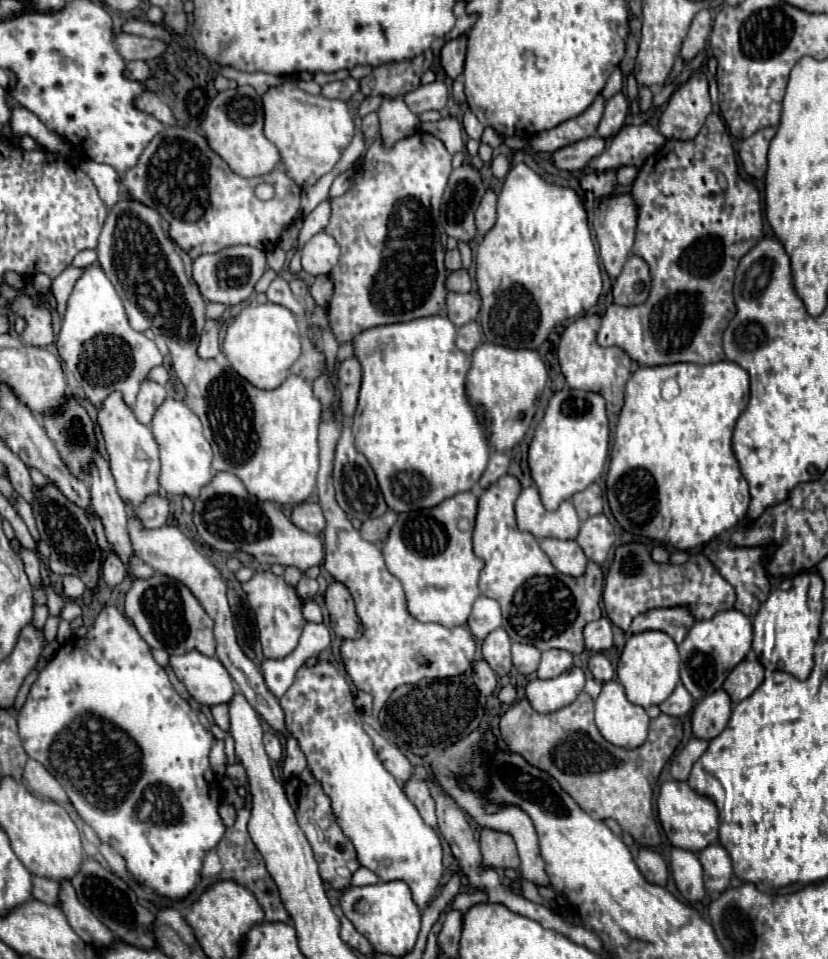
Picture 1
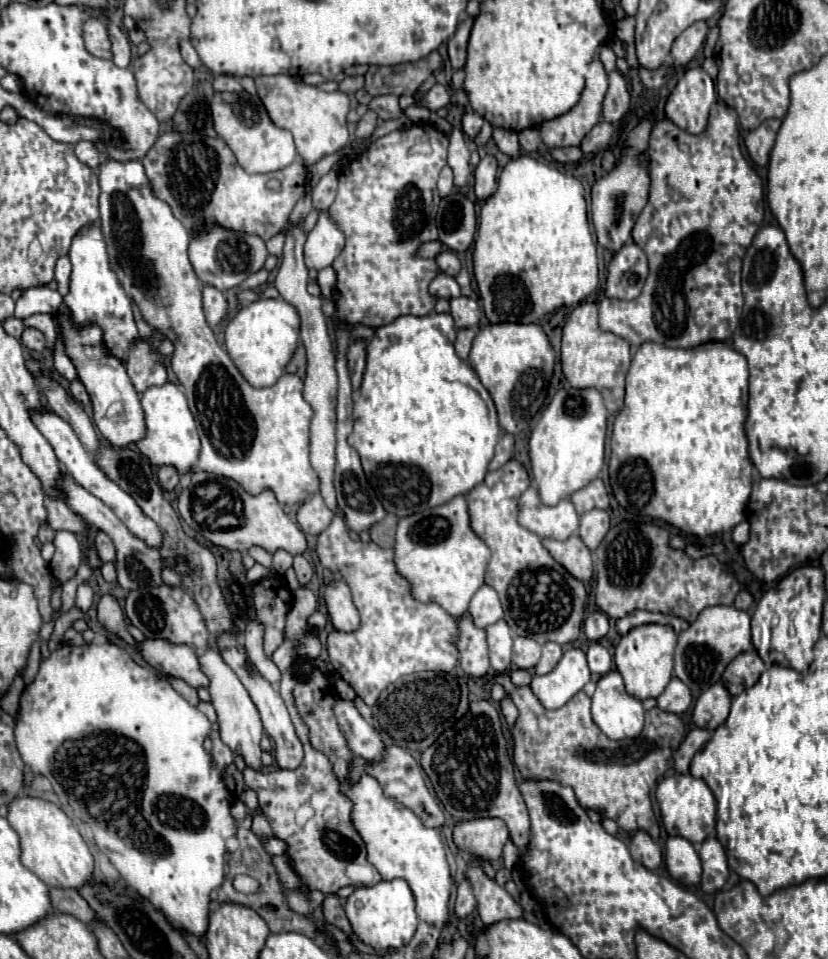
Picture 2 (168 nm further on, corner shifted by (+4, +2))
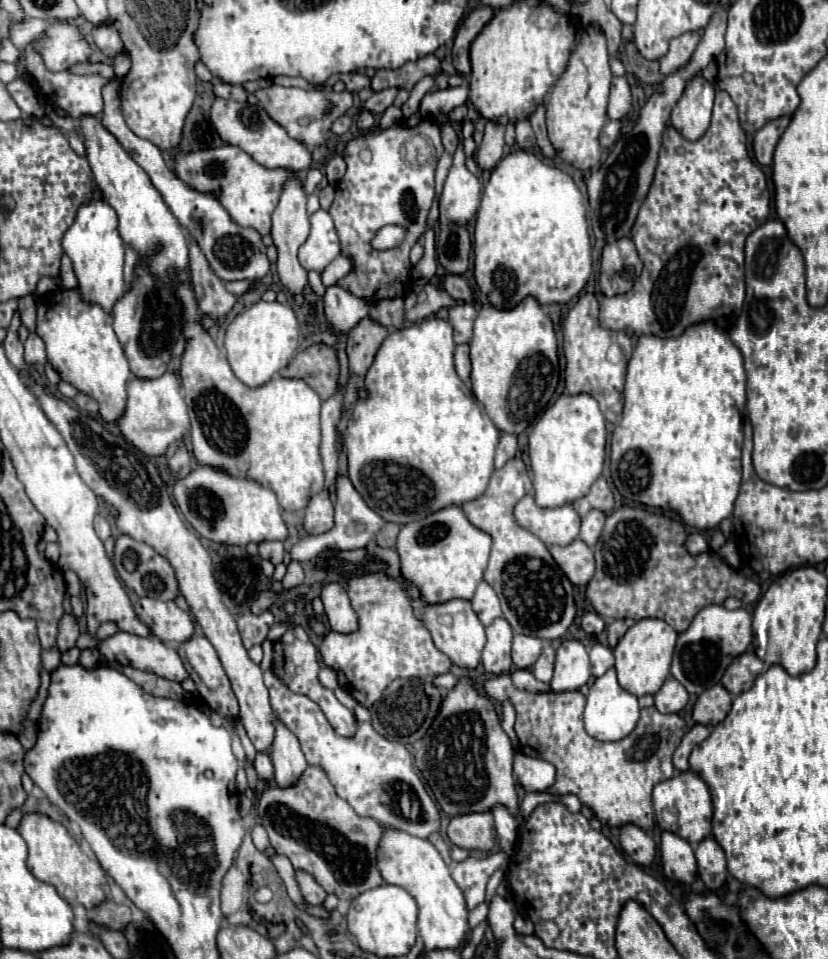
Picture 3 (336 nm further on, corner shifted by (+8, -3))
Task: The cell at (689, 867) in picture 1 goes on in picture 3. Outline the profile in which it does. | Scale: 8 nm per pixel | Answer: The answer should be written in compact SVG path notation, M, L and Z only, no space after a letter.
M673 832L661 836L661 864L667 878L691 884L697 876L697 862L689 842Z

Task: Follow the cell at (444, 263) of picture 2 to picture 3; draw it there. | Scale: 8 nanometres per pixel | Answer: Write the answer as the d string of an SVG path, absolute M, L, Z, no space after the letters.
M447 274L443 280L443 286L447 290L447 294L455 300L463 300L463 302L473 302L473 294L471 288L467 286L463 276L455 276L455 274Z

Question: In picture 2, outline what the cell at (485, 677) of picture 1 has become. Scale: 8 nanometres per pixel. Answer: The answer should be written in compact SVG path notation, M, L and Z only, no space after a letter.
M465 615L459 623L461 639L457 643L459 647L459 663L461 669L473 677L473 679L483 679L487 677L489 671L489 657L487 657L487 641L485 641L485 631L477 629L471 621L469 615Z

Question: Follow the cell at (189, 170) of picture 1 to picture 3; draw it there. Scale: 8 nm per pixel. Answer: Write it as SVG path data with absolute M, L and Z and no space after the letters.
M229 144L213 150L179 154L173 170L177 170L177 176L185 178L189 186L197 186L197 190L221 190L221 202L239 226L251 226L261 236L271 232L271 212L273 206L277 206L277 194L281 194L281 182L285 182L287 174L285 170L263 168L241 148Z

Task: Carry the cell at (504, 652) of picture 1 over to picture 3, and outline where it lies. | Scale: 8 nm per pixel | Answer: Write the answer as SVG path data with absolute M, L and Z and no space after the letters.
M497 618L487 626L487 644L481 658L481 664L487 672L499 676L511 670L511 640L513 630L505 618Z

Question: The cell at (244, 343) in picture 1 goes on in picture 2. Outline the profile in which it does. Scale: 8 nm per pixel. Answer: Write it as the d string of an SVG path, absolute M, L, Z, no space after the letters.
M259 299L243 307L225 329L225 345L231 361L237 365L239 373L253 387L269 387L283 373L291 361L299 341L299 315L283 299Z

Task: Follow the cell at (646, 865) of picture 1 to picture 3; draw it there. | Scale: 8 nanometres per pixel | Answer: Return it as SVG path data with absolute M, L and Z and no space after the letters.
M635 824L621 826L619 844L641 866L651 864L653 858L655 858L655 842L653 842L653 838L649 838L645 834L645 830L641 830Z

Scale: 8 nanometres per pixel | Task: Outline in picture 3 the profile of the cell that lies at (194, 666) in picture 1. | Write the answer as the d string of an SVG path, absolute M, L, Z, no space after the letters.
M115 632L113 636L105 638L105 640L99 640L97 644L97 650L99 654L103 654L109 662L119 662L121 666L131 666L131 668L137 668L137 670L145 670L145 672L151 672L151 674L157 674L161 678L167 678L167 680L175 680L175 682L183 682L189 674L177 654L177 650L169 648L167 644L163 644L161 640L157 640L155 636L149 636L149 638L143 638L143 636L135 636L135 634L129 634L129 632Z

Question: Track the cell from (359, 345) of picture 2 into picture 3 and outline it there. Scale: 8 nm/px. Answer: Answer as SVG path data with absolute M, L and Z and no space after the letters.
M369 316L363 318L349 332L347 356L349 356L351 374L365 374L369 370L381 342L387 338L387 334L389 334L389 330L383 324L371 320Z

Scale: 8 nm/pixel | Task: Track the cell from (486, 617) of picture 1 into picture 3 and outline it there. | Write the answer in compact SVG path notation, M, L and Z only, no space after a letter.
M481 582L475 596L473 596L473 610L477 610L477 616L481 618L481 622L485 626L489 626L495 618L501 616L501 604L499 604L499 598L495 594L495 590L487 584L487 582Z

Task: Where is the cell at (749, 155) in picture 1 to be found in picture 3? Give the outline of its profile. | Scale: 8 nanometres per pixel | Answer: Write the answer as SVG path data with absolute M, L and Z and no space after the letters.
M781 116L775 118L773 122L767 122L753 138L753 150L755 150L755 158L759 164L769 166L773 162L773 150L781 138L781 134L785 132L785 128L789 126L791 116Z

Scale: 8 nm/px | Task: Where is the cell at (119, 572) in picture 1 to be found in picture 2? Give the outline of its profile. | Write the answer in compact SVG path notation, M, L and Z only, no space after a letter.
M99 531L99 535L97 535L97 539L95 539L95 549L97 549L97 555L99 555L99 559L101 559L103 565L105 565L105 563L115 563L115 545L113 545L113 541L111 541L105 533L101 533L101 531Z

